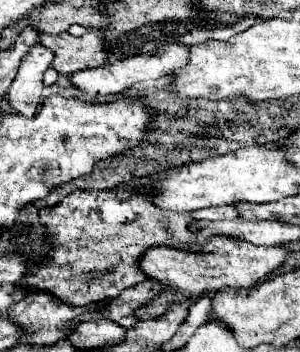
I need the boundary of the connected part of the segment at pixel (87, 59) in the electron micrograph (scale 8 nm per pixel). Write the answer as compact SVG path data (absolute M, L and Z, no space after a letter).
M88 29L82 37L72 37L70 33L40 35L38 43L54 53L50 67L56 69L58 75L70 75L82 69L100 67L108 59L102 29Z

